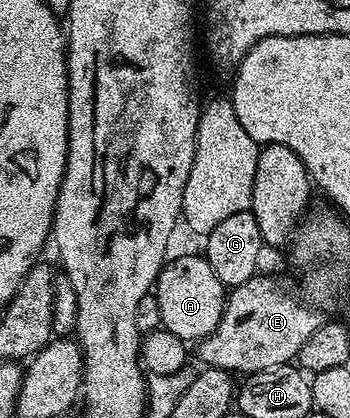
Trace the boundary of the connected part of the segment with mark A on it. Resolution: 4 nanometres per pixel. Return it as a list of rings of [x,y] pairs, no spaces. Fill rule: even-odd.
[[[205,255],[182,256],[179,260],[173,260],[159,272],[152,294],[160,302],[162,327],[176,334],[176,338],[197,342],[216,330],[224,314],[228,292],[220,278],[216,278],[216,270],[212,270]]]

